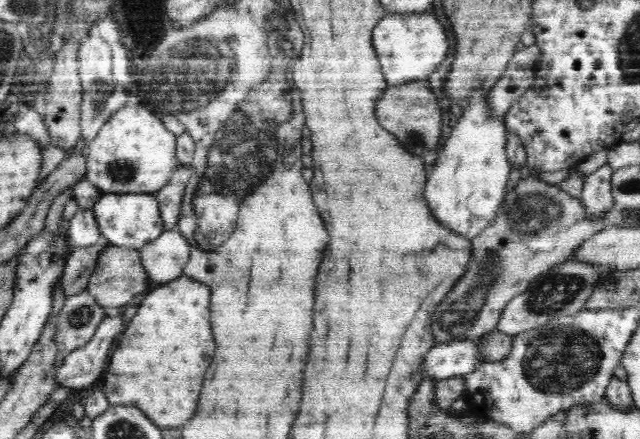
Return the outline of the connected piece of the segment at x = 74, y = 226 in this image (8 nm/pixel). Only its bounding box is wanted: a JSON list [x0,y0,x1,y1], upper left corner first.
[67,209,101,248]

